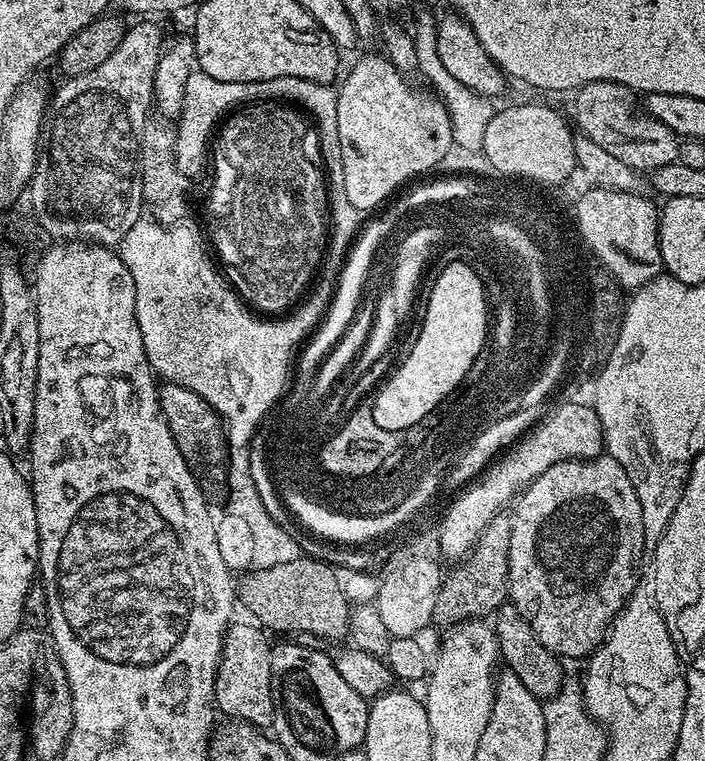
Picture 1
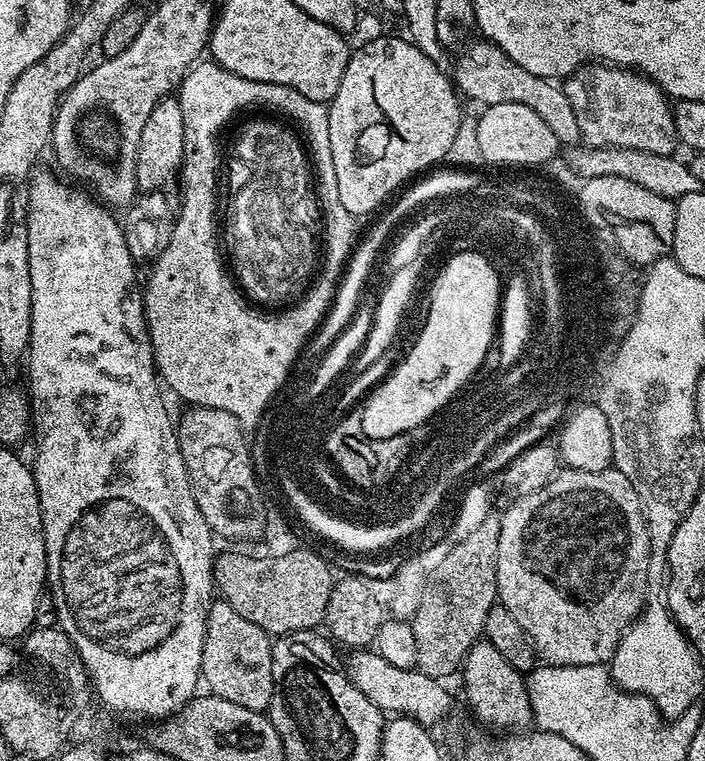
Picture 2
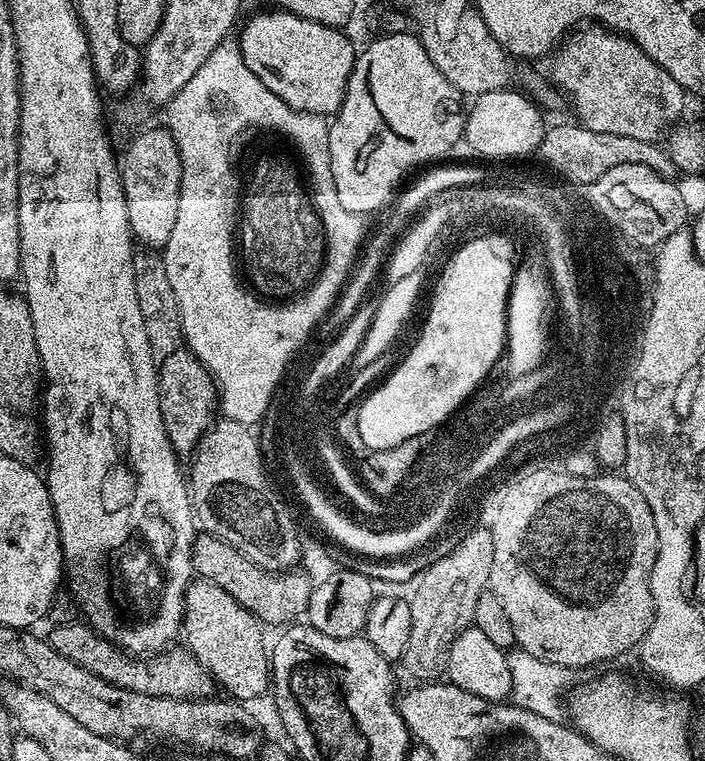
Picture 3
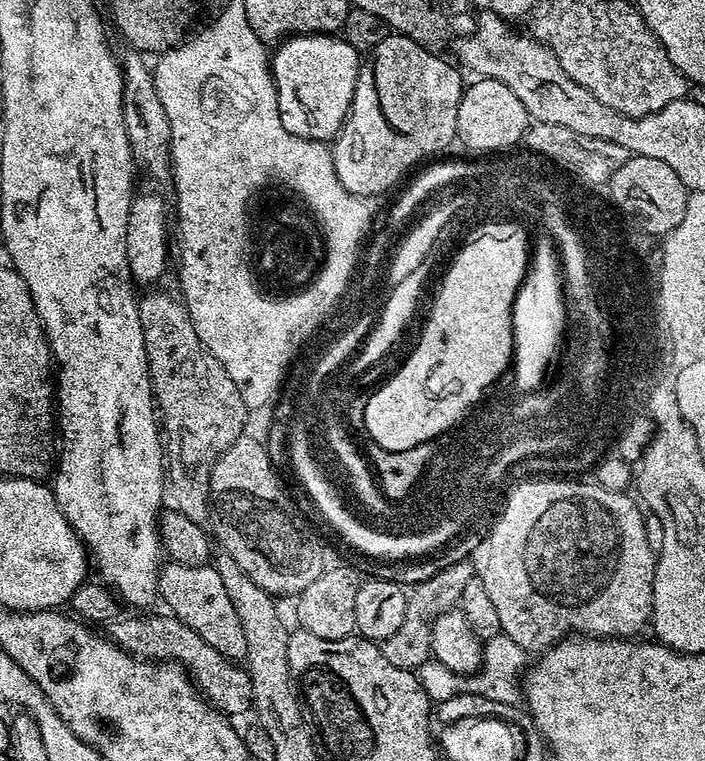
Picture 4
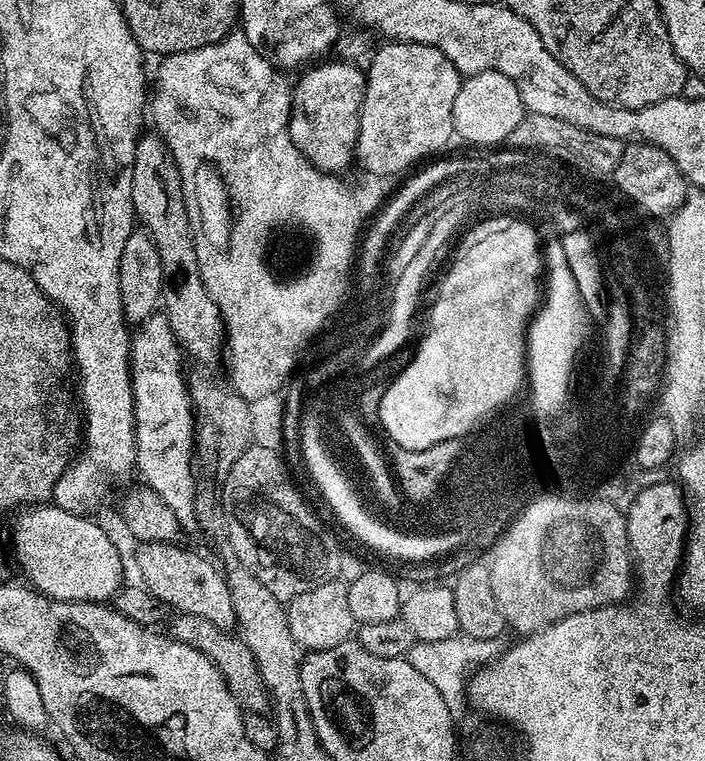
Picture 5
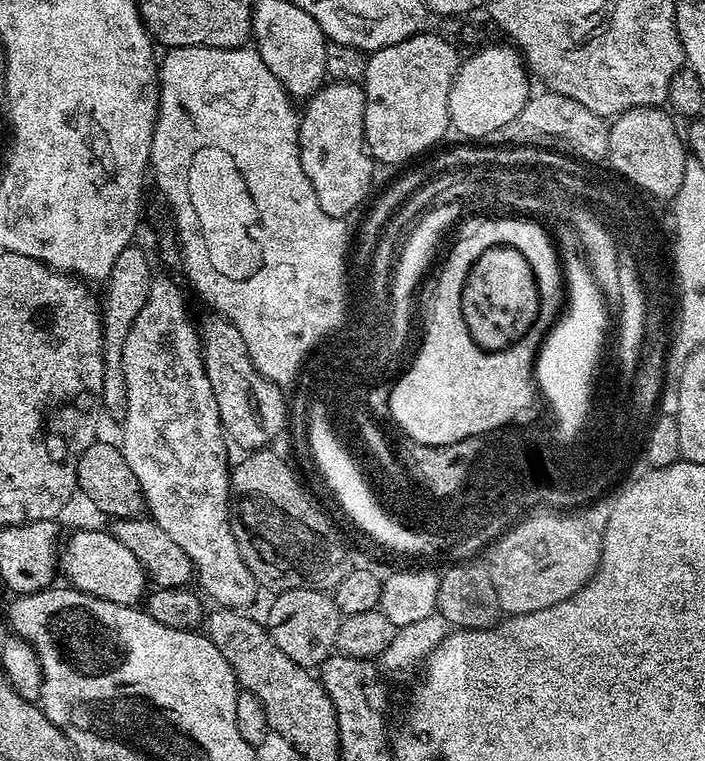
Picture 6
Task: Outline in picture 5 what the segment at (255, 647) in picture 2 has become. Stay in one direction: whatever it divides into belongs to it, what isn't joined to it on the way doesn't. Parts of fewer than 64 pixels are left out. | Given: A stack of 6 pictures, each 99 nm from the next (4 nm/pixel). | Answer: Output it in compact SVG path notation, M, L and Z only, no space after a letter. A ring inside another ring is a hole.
M144 542L136 552L136 568L140 571L139 583L154 598L180 614L198 614L214 626L225 630L236 628L234 602L230 602L230 590L223 571L204 556L183 548L180 542Z

